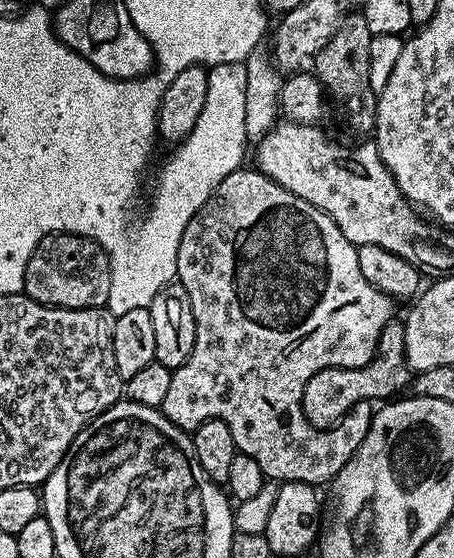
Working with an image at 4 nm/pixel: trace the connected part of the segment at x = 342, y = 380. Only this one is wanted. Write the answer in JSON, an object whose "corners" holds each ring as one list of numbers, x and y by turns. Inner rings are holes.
{"corners":[[393,320,382,328,382,336,376,345,376,351,370,361,362,368,346,368,335,370,326,368,314,376,306,384,303,392,303,415,310,420,312,426,327,430,336,425,356,402,377,400,392,400,410,386,410,371,406,360,406,332,404,323],[399,390,404,390,400,391]]}

